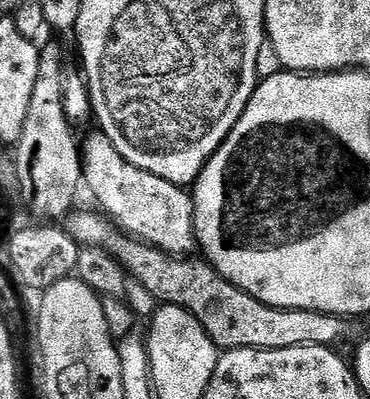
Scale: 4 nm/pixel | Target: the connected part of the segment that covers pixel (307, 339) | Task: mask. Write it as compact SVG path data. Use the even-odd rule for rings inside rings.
M72 211L65 220L68 234L81 246L106 251L123 268L126 275L149 290L160 305L172 304L189 310L189 314L193 314L193 318L201 322L209 338L220 350L289 350L289 346L329 348L338 345L338 340L347 336L348 321L344 317L317 310L269 306L253 298L253 294L233 286L206 259L171 256L144 240L136 240L134 236L127 235L106 215L95 212Z

